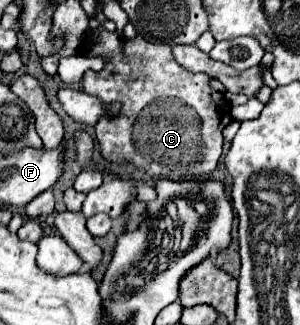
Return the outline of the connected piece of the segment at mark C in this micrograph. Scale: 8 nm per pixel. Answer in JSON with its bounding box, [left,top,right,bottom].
[78,26,232,180]

